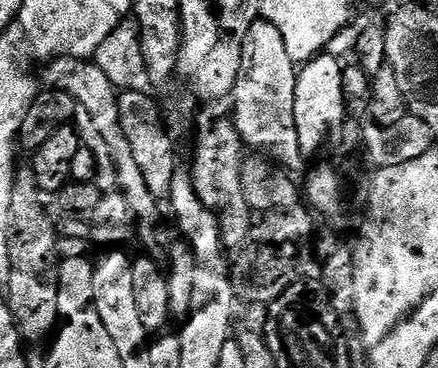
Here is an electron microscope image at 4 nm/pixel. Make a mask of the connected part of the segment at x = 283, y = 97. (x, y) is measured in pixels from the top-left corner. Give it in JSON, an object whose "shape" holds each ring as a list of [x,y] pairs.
{"shape":[[[262,19],[252,21],[245,35],[241,67],[233,90],[235,117],[233,124],[244,146],[253,148],[288,171],[305,164],[299,149],[294,119],[294,88],[297,87],[297,63],[285,51],[285,39],[273,23]]]}

